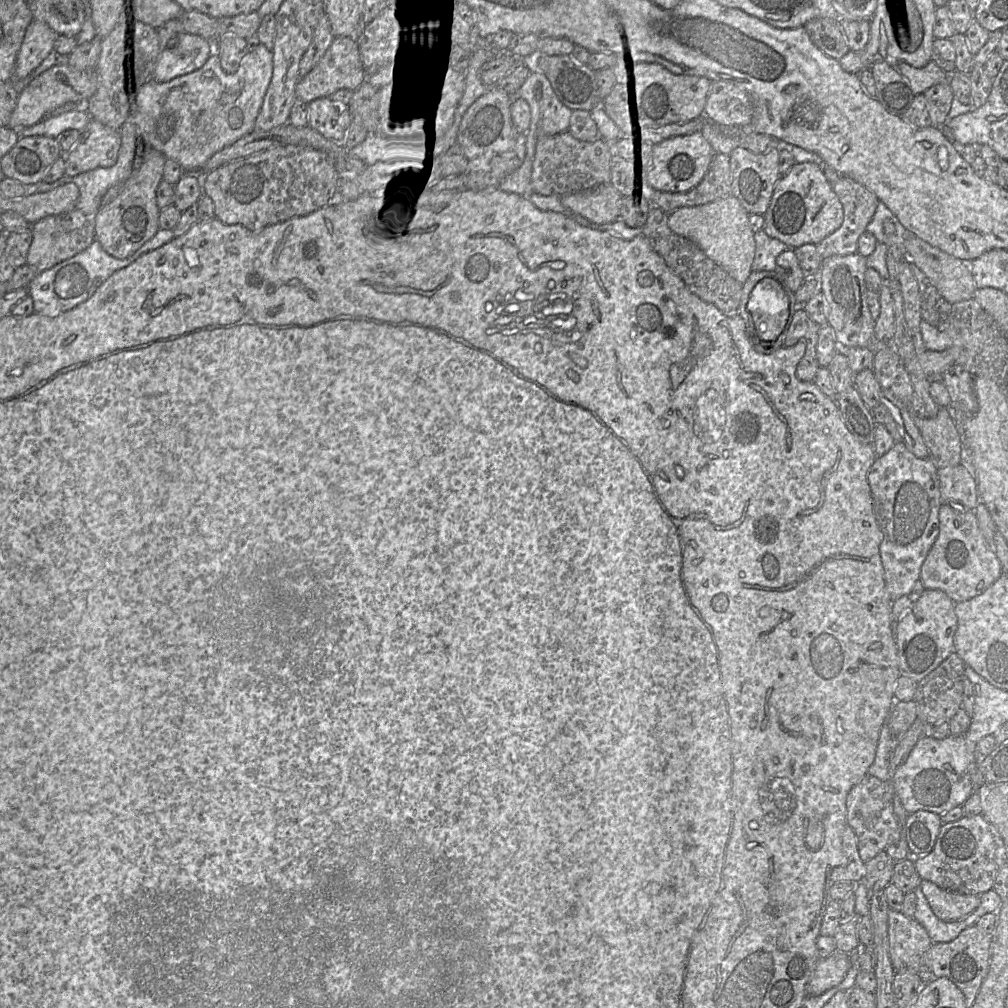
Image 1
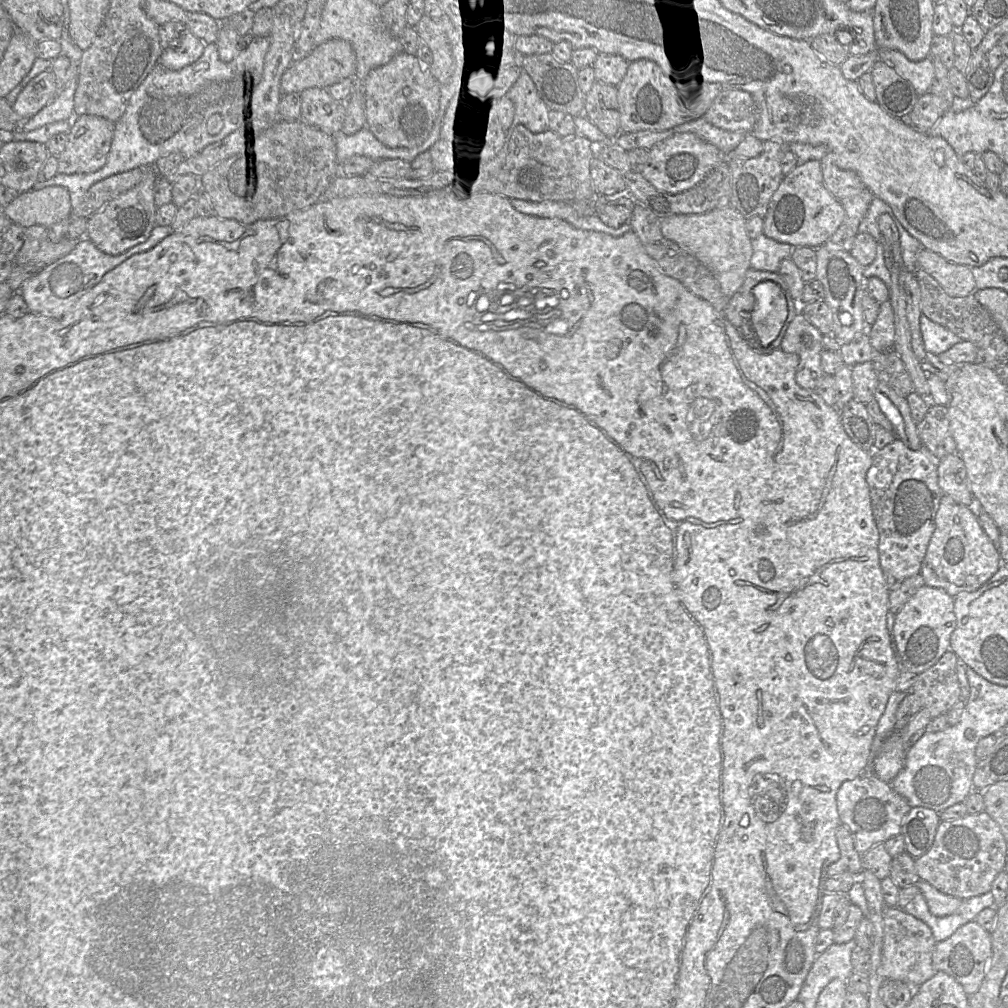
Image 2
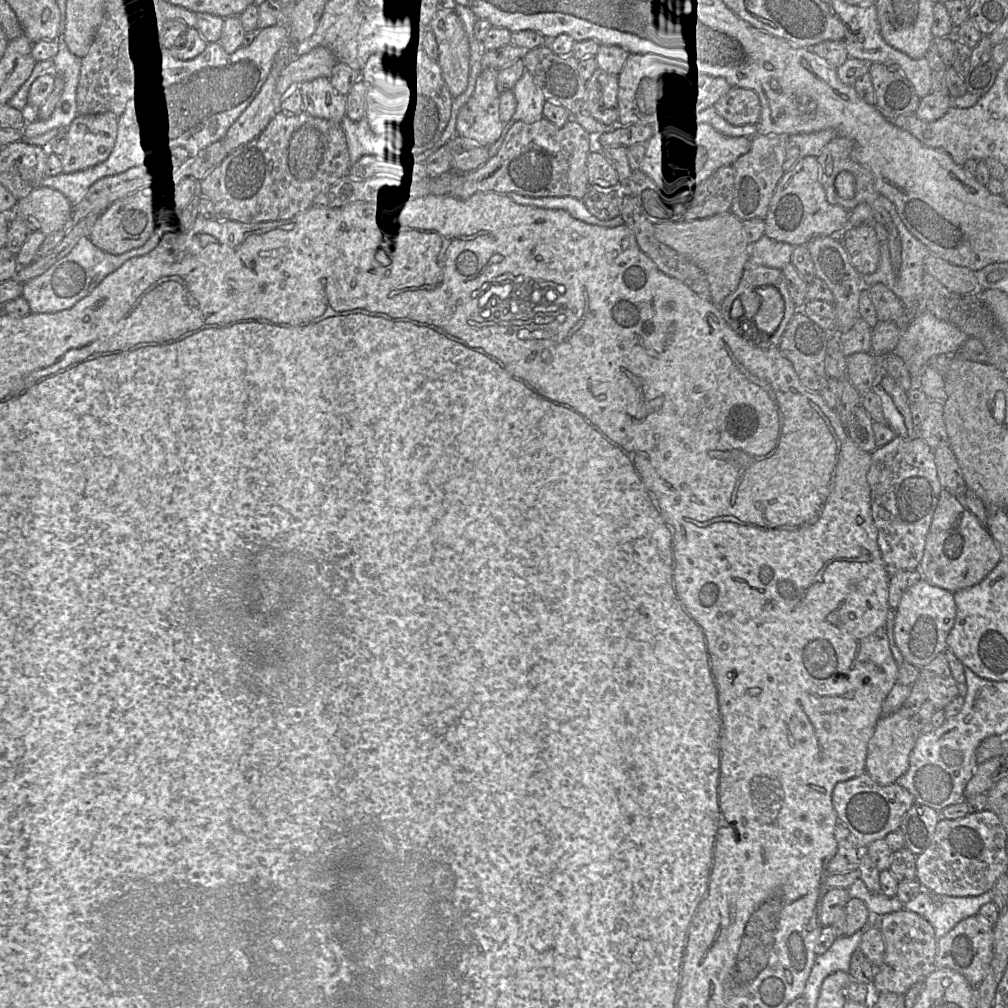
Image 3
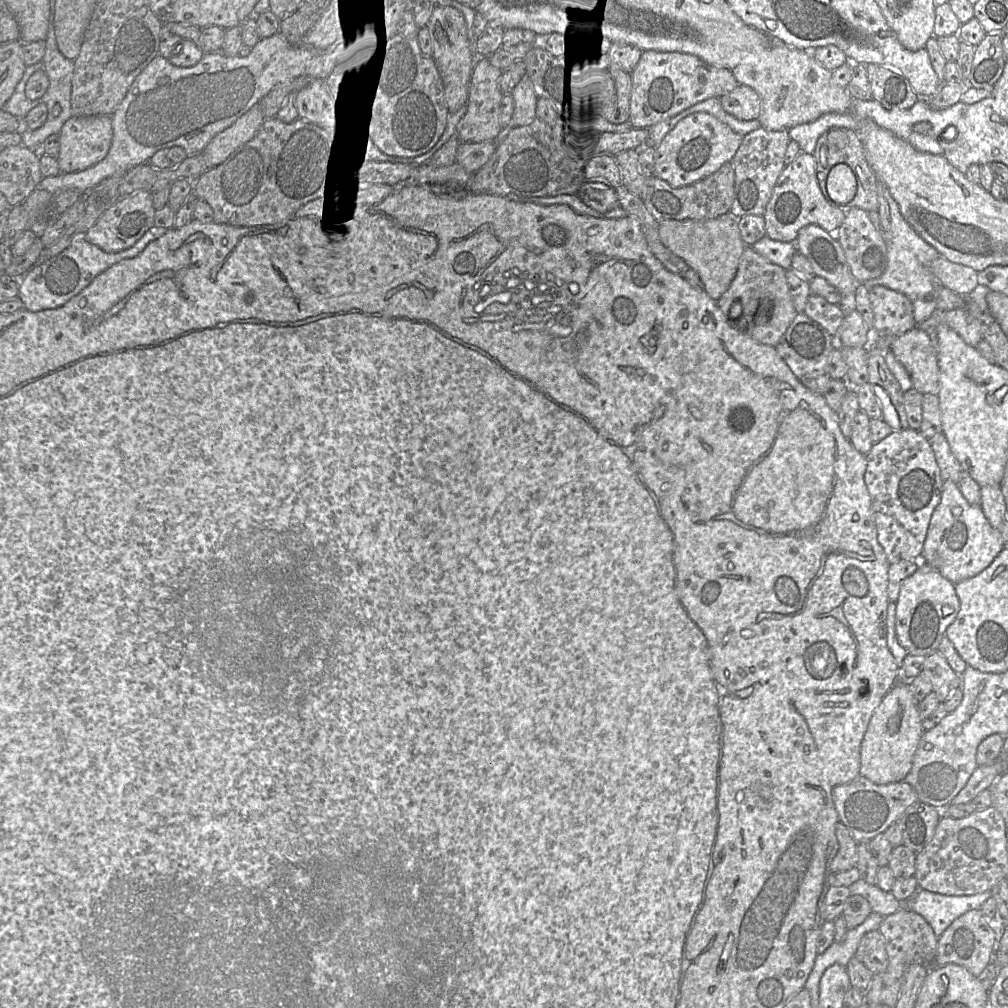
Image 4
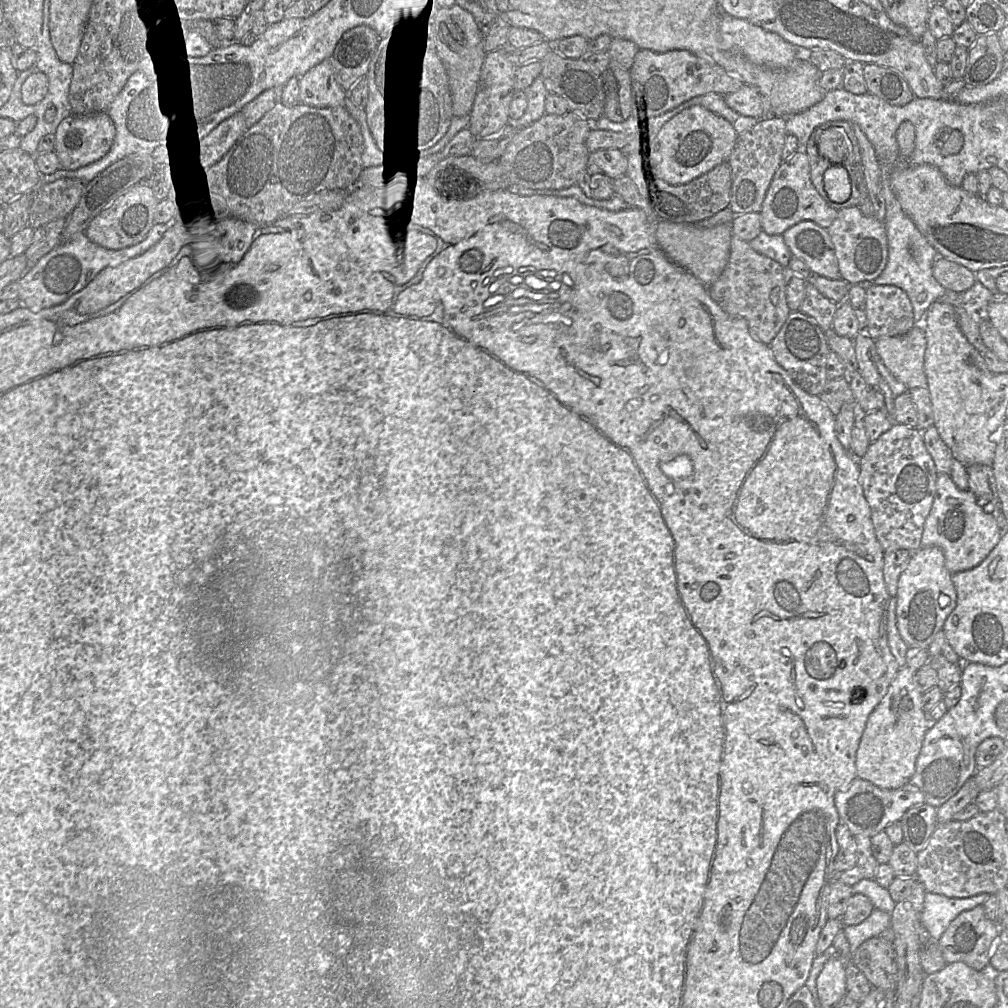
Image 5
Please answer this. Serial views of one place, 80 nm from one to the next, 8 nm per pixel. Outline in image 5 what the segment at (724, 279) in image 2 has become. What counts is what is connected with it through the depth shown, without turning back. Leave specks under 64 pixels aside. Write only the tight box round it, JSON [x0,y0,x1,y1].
[655,221,732,287]

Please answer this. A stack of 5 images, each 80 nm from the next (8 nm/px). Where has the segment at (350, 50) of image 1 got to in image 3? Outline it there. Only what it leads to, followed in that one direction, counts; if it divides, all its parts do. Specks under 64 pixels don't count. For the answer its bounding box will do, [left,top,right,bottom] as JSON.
[276,46,338,101]

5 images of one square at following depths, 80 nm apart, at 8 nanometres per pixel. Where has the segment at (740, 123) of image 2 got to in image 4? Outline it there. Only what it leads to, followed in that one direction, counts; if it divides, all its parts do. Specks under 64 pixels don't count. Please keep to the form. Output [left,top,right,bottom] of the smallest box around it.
[719,85,761,120]

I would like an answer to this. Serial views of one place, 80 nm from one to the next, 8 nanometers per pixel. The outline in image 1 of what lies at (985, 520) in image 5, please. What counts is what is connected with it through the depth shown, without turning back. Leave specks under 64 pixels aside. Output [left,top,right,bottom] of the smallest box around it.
[920,502,1003,604]

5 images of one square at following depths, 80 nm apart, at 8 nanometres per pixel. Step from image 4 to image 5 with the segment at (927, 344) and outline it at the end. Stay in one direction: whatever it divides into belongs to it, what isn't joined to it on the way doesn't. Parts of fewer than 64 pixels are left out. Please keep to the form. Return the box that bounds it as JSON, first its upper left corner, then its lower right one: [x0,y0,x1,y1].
[875,326,927,390]

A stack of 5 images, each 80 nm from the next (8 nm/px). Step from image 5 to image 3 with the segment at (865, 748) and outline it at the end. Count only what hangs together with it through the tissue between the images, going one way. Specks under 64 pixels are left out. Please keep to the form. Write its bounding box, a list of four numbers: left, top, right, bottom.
[865,706,920,785]

